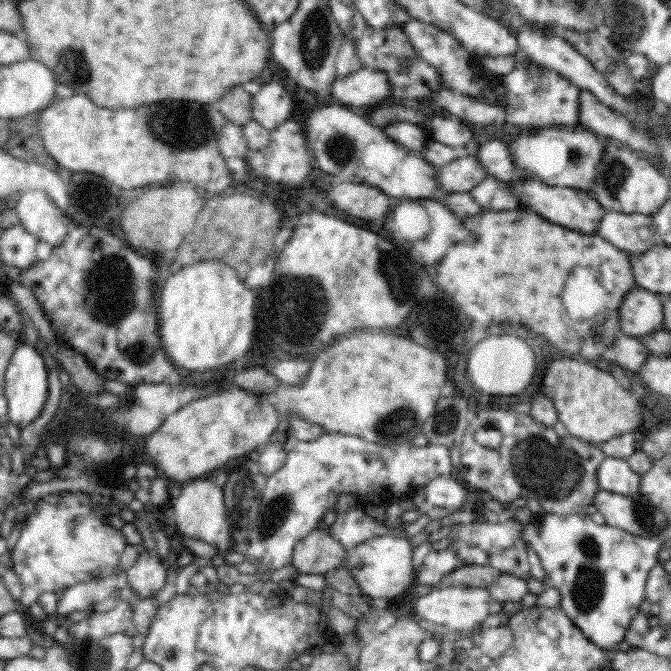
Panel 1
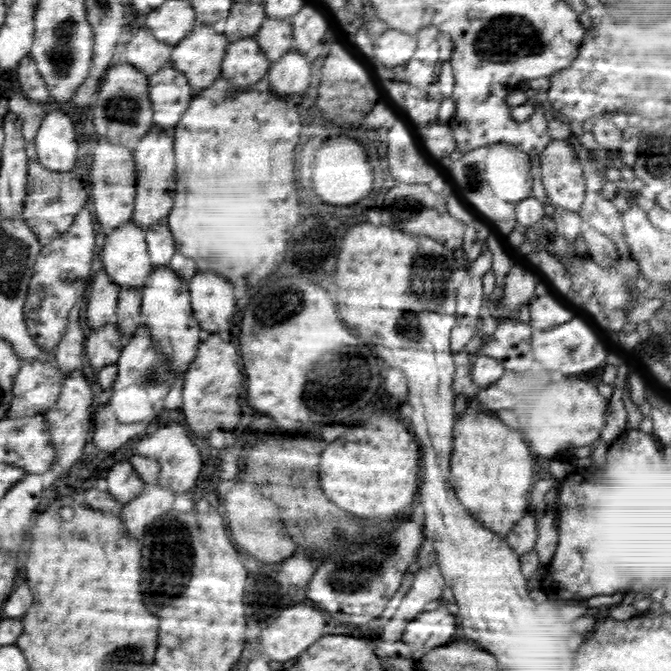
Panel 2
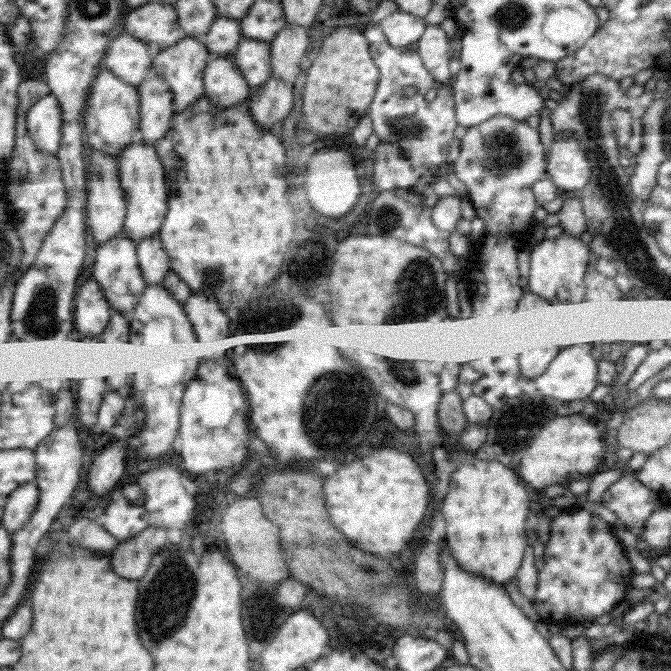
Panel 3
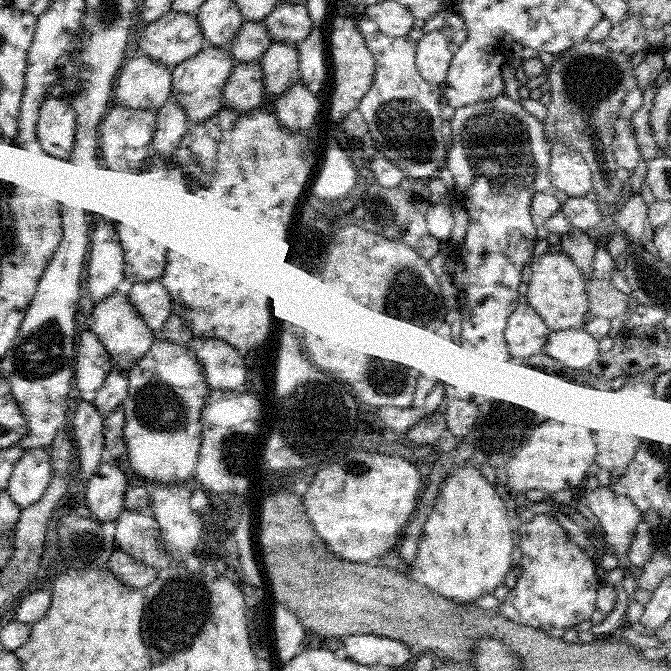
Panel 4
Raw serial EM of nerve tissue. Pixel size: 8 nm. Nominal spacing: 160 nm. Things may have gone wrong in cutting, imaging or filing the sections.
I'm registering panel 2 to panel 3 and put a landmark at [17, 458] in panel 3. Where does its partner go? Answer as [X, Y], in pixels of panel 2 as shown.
[15, 435]

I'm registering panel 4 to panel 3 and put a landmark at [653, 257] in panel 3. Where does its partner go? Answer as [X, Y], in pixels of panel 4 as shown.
[650, 266]

